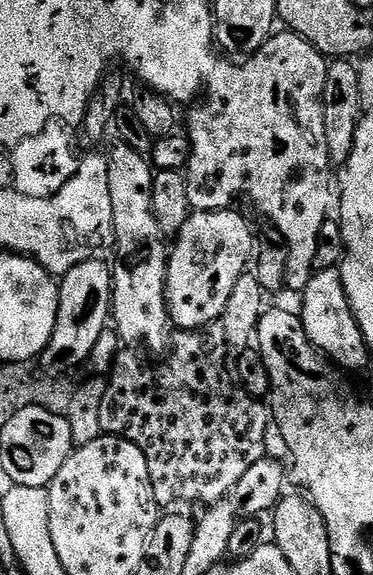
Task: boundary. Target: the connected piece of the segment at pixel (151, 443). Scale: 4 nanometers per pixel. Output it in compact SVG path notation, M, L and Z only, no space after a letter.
M245 274L238 278L238 286L234 286L234 294L230 296L227 302L226 310L213 323L199 330L180 330L173 335L170 345L170 358L160 366L148 364L142 357L138 356L133 349L123 349L112 368L112 374L108 376L108 386L106 394L103 395L102 405L99 410L99 426L105 435L121 436L124 439L134 442L136 446L144 453L146 464L150 471L150 480L154 485L155 500L161 504L161 507L168 508L168 505L182 500L186 502L198 502L203 506L211 506L218 501L225 499L237 486L240 478L244 476L250 466L267 455L266 434L268 424L270 428L269 409L259 400L253 398L244 388L240 376L240 358L248 347L251 347L257 323L264 313L264 299L266 293L260 287L258 278L255 274Z

